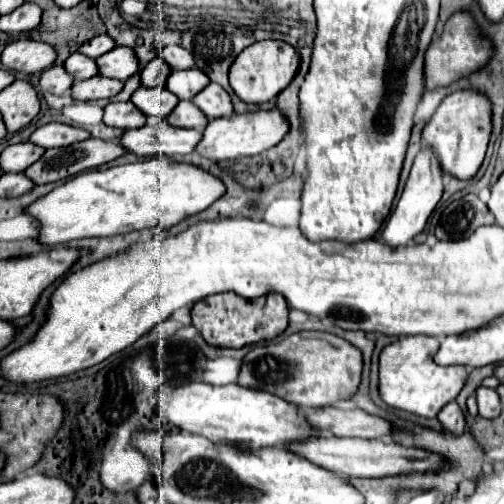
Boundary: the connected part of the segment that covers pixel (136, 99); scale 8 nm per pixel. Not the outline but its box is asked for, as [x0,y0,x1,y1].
[131,86,179,118]

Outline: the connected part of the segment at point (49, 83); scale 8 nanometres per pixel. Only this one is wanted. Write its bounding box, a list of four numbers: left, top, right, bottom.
[39,61,73,96]

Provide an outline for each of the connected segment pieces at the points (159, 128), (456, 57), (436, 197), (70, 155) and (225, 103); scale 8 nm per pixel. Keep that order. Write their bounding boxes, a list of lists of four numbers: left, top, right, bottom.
[[119,122,201,158],[425,14,491,88],[381,148,443,248],[23,138,125,184],[193,84,233,118]]

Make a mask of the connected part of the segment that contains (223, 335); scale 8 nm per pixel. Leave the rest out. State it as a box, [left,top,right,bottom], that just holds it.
[191,292,289,348]

